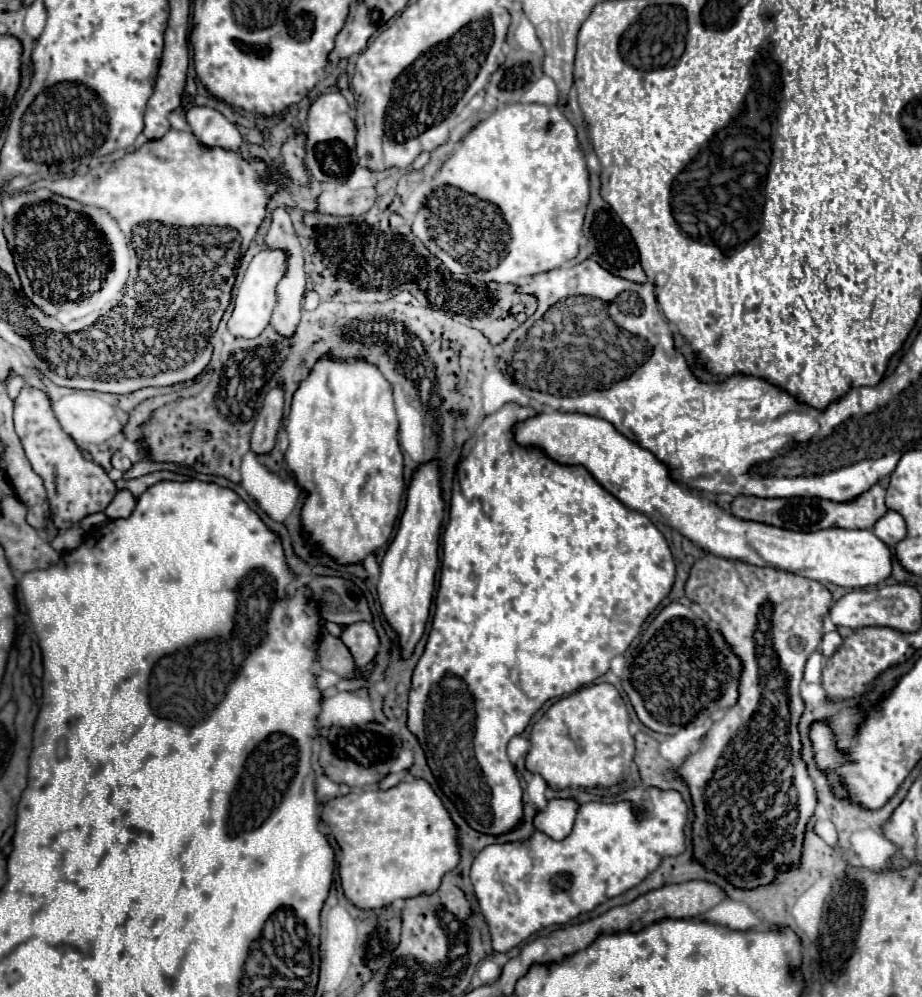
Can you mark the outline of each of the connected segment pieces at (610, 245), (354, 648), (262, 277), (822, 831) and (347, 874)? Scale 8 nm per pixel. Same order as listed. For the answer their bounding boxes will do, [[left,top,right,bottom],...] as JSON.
[[585,175,647,283],[341,623,379,667],[229,249,287,337],[813,821,837,847],[325,779,459,909]]

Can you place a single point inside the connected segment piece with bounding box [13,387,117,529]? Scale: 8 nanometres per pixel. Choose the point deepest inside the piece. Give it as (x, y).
(76, 487)

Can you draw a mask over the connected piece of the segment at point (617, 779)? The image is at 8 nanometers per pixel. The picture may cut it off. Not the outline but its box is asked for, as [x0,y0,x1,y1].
[527,683,635,789]

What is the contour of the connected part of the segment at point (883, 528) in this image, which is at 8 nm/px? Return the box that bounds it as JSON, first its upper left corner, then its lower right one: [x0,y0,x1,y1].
[873,509,905,547]

